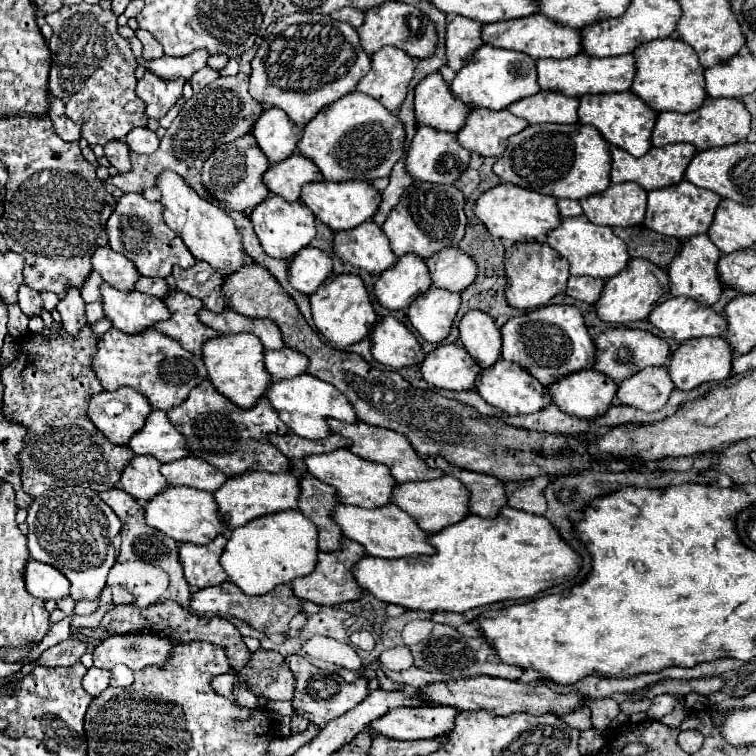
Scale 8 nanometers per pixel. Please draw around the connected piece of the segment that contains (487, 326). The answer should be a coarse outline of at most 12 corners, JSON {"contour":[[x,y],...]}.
{"contour":[[470,311],[460,321],[460,343],[482,367],[500,357],[494,319]]}

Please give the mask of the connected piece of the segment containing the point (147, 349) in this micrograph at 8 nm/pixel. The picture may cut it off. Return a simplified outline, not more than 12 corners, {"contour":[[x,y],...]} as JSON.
{"contour":[[114,327],[94,373],[160,411],[208,377],[200,357],[148,329]]}

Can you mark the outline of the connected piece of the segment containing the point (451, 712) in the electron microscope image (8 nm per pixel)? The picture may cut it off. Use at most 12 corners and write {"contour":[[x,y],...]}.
{"contour":[[444,705],[398,707],[368,729],[392,739],[436,739],[454,729]]}

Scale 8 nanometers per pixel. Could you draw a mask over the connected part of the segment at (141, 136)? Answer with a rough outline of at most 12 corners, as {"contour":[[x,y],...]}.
{"contour":[[132,129],[126,145],[134,153],[154,153],[158,137],[154,131]]}

